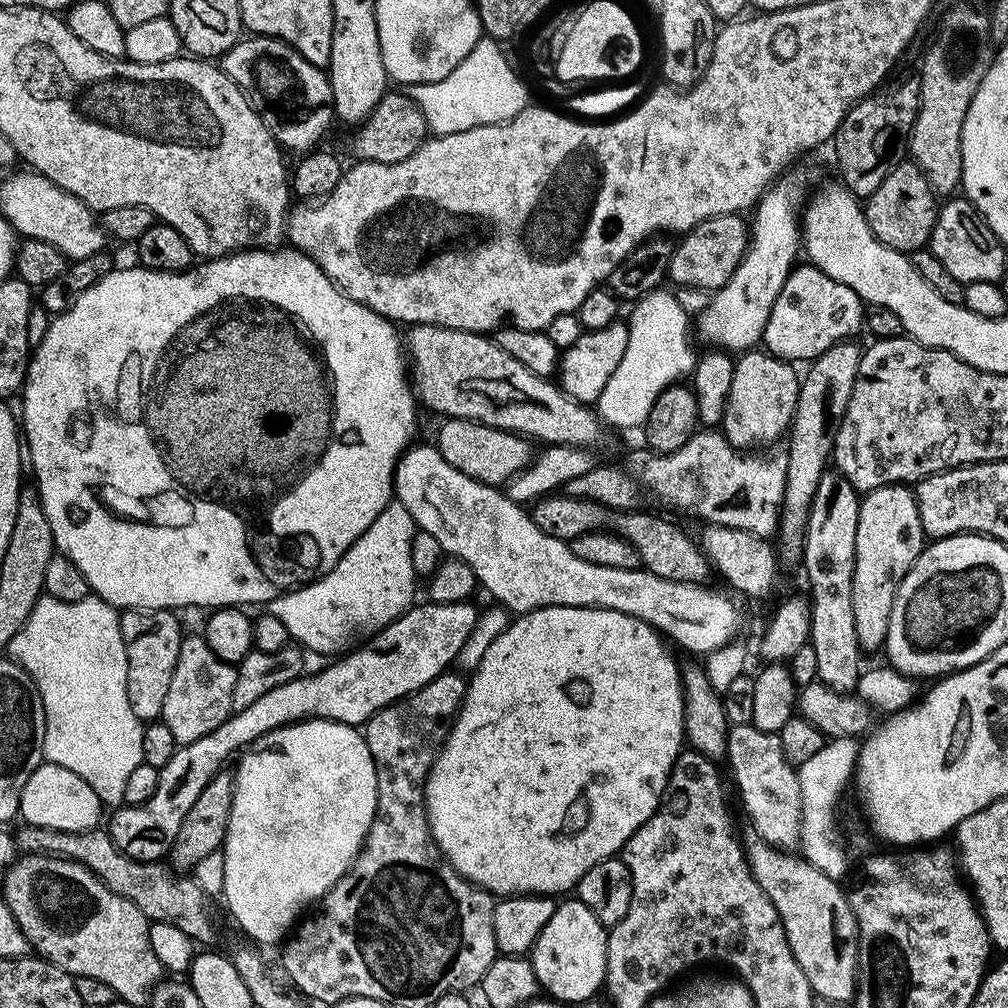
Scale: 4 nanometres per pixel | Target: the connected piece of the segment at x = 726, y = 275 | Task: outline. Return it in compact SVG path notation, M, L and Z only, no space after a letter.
M740 214L715 216L683 233L679 237L680 244L678 240L672 250L668 280L676 283L676 286L703 290L719 290L726 286L748 248L750 224L747 219L743 220L744 218Z

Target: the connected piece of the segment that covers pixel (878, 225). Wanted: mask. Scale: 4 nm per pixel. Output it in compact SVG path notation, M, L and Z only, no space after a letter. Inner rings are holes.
M901 162L886 174L882 186L874 190L862 204L864 217L878 242L905 254L919 252L932 239L938 200L934 190L924 180L920 167L911 162Z

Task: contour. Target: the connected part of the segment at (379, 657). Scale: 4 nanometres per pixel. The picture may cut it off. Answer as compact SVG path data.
M472 602L423 603L417 603L402 613L397 620L392 620L385 628L379 629L369 639L373 639L369 644L354 649L349 656L341 655L336 658L341 660L334 661L329 668L324 668L313 676L302 674L296 680L286 682L282 686L274 686L274 690L266 690L266 694L262 694L258 702L246 706L246 710L233 711L232 715L226 718L226 722L218 726L218 730L210 730L210 734L177 747L174 758L170 758L170 762L166 762L166 766L160 769L158 790L154 790L154 798L150 798L150 802L141 804L124 804L113 811L116 813L112 816L112 828L110 827L112 840L130 858L142 862L163 861L172 851L172 843L174 838L178 838L178 829L186 819L190 806L194 806L198 794L202 794L202 786L206 786L206 782L210 782L214 774L222 771L227 765L224 763L232 755L235 757L241 750L247 749L248 745L254 743L259 736L264 736L275 728L298 724L302 720L333 720L339 724L363 726L378 710L390 706L394 701L410 695L414 690L426 686L434 678L441 676L443 672L449 671L455 665L466 638L470 638L470 630L474 630L478 608L475 608L475 603Z

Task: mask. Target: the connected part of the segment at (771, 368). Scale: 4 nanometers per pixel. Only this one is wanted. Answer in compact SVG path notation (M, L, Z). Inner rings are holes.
M767 350L741 352L735 361L734 382L730 382L722 421L723 434L737 450L767 449L790 428L798 406L801 373L796 373L789 361L779 360Z

